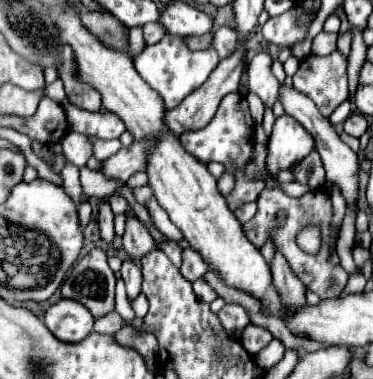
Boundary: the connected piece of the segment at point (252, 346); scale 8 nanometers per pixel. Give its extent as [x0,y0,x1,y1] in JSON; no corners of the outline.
[241,324,273,356]

